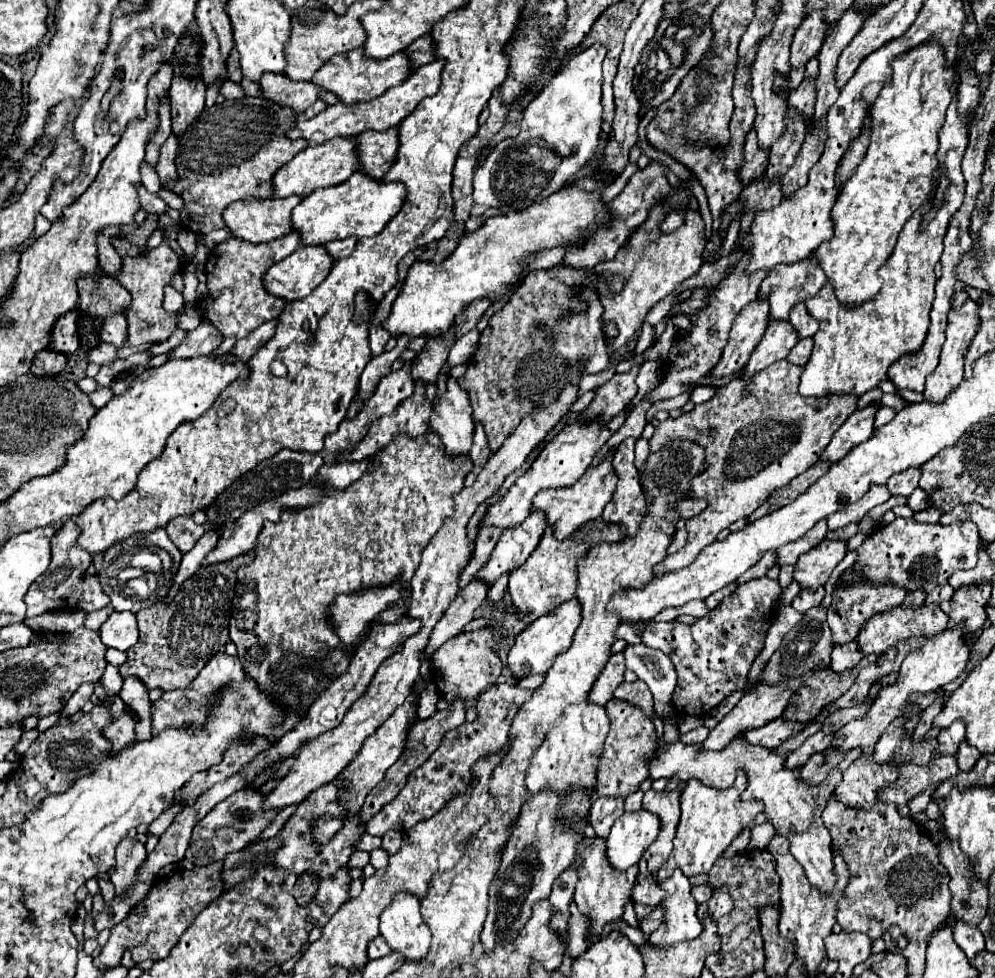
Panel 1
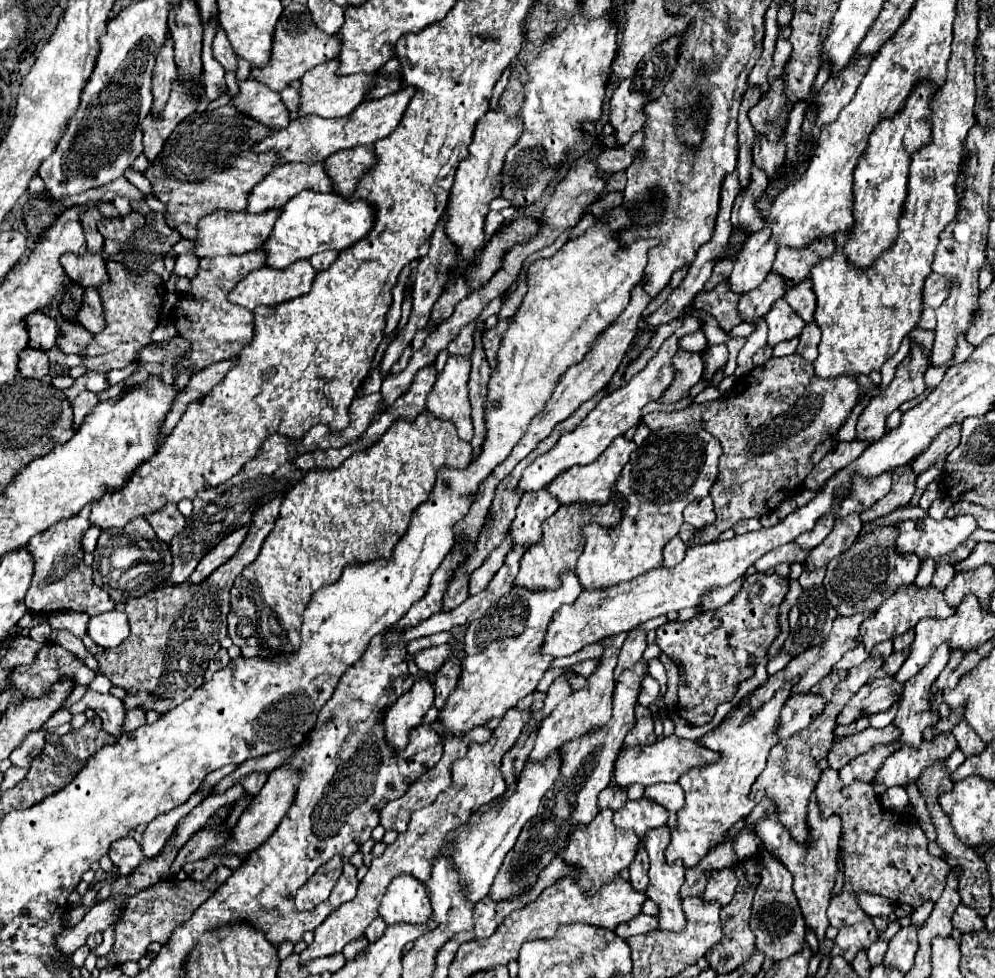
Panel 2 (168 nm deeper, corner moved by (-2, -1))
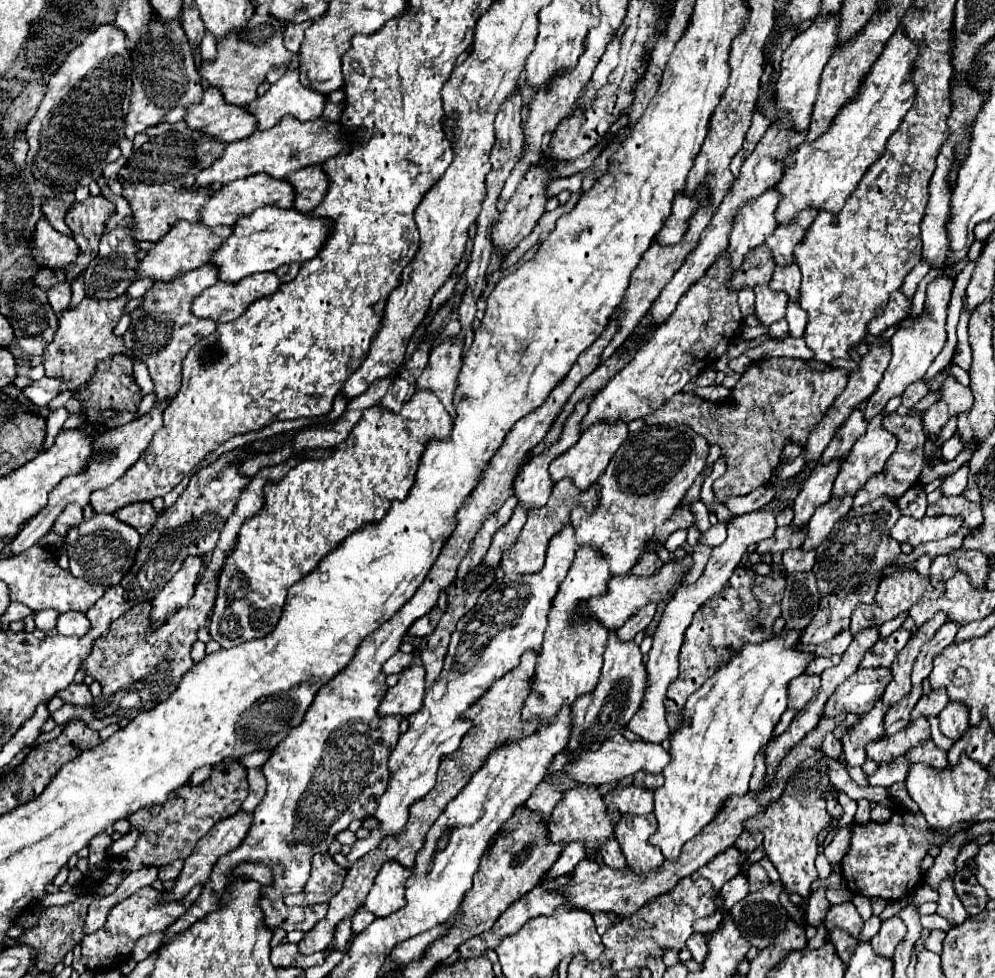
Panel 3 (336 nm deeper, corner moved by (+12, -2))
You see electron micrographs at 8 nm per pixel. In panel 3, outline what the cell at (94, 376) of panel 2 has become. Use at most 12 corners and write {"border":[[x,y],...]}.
{"border":[[43,377],[23,393],[33,405],[45,409],[61,393],[63,381]]}

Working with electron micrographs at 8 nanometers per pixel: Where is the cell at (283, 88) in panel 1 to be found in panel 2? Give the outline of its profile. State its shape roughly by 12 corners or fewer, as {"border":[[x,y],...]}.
{"border":[[241,80],[231,104],[267,128],[285,128],[289,110],[279,94]]}

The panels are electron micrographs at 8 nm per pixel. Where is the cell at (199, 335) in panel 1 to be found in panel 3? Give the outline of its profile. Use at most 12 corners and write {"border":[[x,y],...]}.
{"border":[[113,355],[75,397],[89,423],[115,409],[133,421],[143,399],[127,355]]}

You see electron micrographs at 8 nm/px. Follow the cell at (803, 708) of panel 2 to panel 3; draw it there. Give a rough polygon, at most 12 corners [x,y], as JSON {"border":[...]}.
{"border":[[819,677],[789,683],[789,707],[801,711],[819,689]]}

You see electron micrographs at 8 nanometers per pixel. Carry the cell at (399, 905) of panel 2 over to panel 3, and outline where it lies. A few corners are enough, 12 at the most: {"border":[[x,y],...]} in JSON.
{"border":[[381,867],[365,909],[387,917],[405,907],[409,869]]}

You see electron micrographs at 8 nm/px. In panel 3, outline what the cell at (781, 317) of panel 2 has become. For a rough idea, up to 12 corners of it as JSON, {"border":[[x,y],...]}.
{"border":[[757,287],[755,317],[769,327],[785,317],[789,297]]}

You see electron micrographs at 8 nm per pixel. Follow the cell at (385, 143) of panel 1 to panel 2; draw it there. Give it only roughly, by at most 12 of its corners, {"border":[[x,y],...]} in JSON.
{"border":[[373,148],[335,152],[325,160],[333,192],[349,198],[375,164]]}

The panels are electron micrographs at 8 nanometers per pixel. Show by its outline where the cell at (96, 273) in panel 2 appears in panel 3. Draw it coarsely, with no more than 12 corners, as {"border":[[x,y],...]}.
{"border":[[37,223],[31,255],[41,267],[65,269],[79,255],[73,237]]}

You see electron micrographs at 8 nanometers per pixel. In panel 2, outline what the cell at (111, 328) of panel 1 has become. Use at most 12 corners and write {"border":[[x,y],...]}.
{"border":[[85,288],[77,320],[91,332],[105,326],[99,292]]}

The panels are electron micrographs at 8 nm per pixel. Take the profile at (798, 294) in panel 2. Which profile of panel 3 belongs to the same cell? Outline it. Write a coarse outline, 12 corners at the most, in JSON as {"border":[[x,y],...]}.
{"border":[[797,265],[775,269],[769,289],[799,299],[801,271]]}

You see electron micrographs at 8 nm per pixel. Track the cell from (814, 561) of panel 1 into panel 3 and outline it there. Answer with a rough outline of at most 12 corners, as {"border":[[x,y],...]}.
{"border":[[853,497],[821,505],[807,525],[801,549],[817,549],[849,513]]}

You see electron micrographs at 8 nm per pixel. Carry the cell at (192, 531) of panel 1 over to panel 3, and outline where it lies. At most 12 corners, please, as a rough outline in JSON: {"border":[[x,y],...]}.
{"border":[[133,503],[115,517],[135,527],[141,537],[155,525],[151,503]]}

